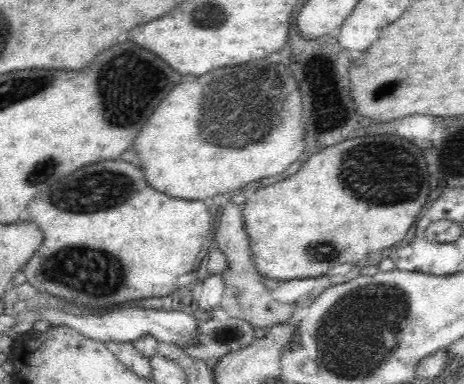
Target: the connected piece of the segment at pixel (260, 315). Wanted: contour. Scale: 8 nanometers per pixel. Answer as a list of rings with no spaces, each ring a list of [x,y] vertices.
[[[227,199],[223,204],[226,204],[226,206],[222,210],[222,218],[220,218],[220,224],[216,228],[216,244],[225,256],[227,268],[221,274],[224,291],[219,308],[226,311],[229,318],[247,322],[248,325],[252,326],[253,331],[256,327],[266,331],[274,325],[288,322],[293,318],[298,307],[296,304],[278,303],[274,296],[270,295],[270,289],[264,285],[263,276],[258,273],[253,263],[252,251],[249,247],[249,236],[243,219],[242,205],[232,203]]]

